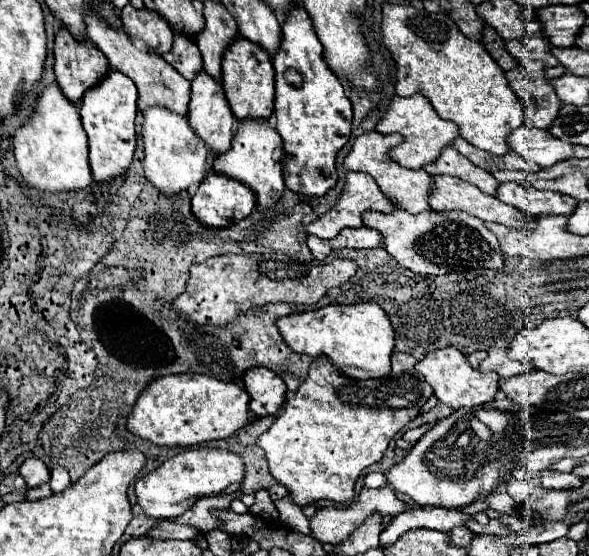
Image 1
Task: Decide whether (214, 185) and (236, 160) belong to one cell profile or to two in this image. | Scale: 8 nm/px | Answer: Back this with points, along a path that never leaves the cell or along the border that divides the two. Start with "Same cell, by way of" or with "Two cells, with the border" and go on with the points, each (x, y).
Two cells, with the border (212, 171), (215, 174), (228, 176), (248, 186), (255, 193), (256, 209)

